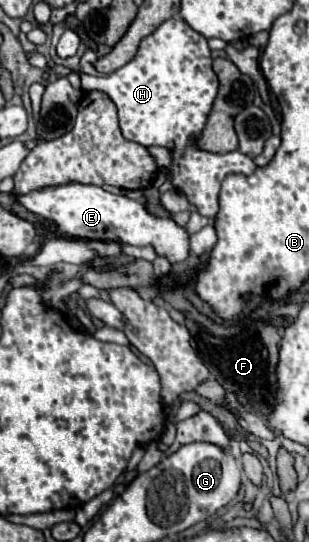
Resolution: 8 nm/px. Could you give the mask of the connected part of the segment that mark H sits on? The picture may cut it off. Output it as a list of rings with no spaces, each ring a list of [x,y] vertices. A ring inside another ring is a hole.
[[[169,19],[159,25],[141,47],[131,63],[113,71],[111,75],[81,73],[81,89],[97,89],[107,93],[119,111],[119,125],[123,137],[145,147],[161,145],[173,153],[171,179],[173,185],[185,193],[189,203],[203,215],[217,215],[217,197],[221,181],[231,173],[253,173],[257,167],[251,157],[239,153],[215,155],[201,151],[193,141],[201,133],[209,109],[215,101],[219,81],[211,69],[211,51],[207,39],[193,31],[181,19]]]

